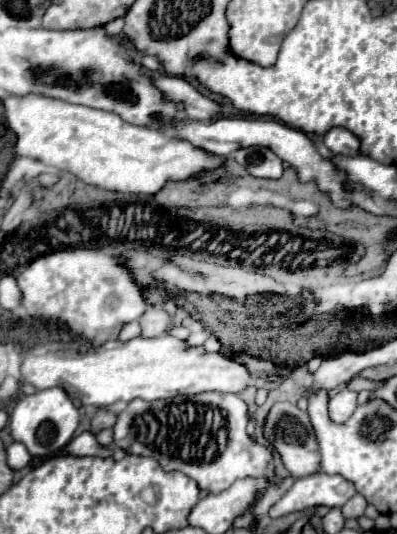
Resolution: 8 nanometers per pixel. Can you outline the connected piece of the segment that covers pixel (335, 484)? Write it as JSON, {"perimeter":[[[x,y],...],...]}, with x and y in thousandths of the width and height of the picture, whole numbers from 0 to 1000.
{"perimeter":[[[793,886],[763,897],[743,897],[738,912],[683,949],[678,968],[713,968],[788,946],[864,949],[894,923],[894,908],[869,893]]]}

